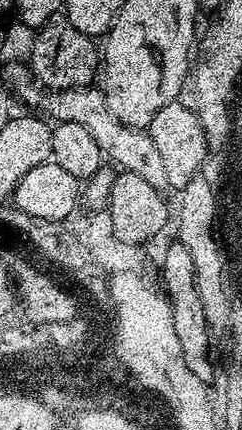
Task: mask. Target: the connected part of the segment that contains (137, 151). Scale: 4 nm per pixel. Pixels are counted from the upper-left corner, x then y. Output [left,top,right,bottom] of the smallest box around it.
[43,86,169,192]

